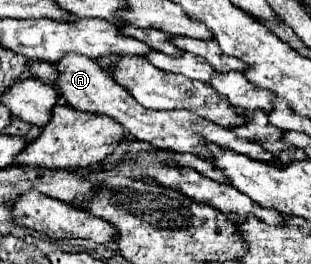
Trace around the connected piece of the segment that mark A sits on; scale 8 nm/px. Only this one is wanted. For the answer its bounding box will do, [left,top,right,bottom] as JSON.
[57,54,273,162]

